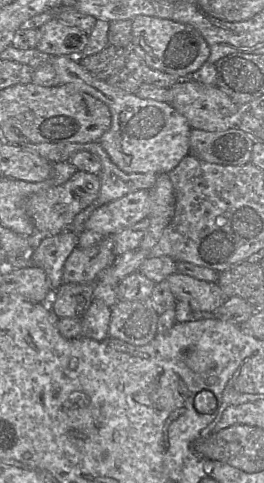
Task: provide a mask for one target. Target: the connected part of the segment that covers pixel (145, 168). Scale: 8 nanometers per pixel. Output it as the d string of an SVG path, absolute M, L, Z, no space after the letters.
M48 56L46 63L50 63L55 70L58 84L69 85L107 105L111 115L111 123L109 129L99 138L98 142L111 161L123 172L168 174L183 157L189 154L189 134L192 128L185 117L177 112L171 104L152 99L142 99L135 94L113 88L105 80L99 80L92 76L79 64L75 57Z

